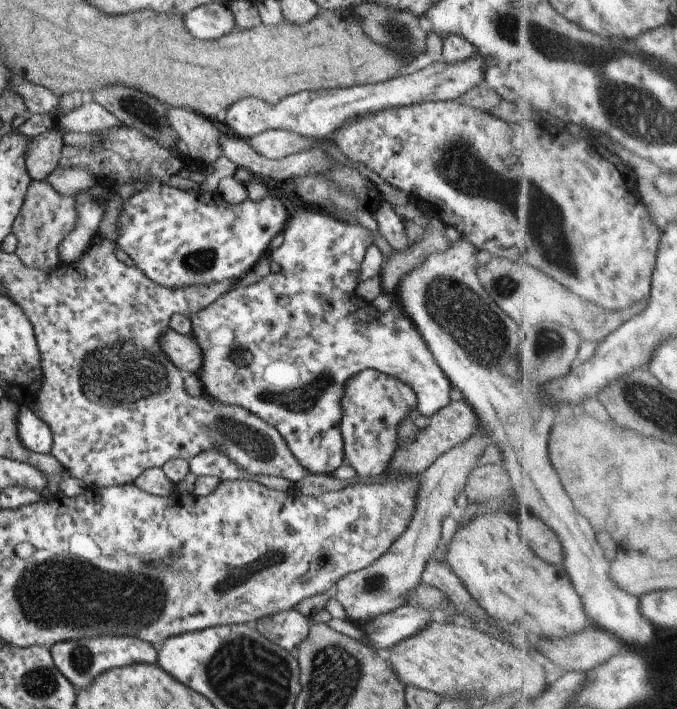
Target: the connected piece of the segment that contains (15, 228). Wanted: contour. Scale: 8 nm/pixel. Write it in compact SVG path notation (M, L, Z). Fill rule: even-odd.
M34 179L27 189L23 203L20 204L18 217L11 229L11 234L17 239L16 256L27 268L47 271L57 267L60 263L58 246L63 242L62 238L76 228L76 222L78 214L74 197L62 196L46 180Z

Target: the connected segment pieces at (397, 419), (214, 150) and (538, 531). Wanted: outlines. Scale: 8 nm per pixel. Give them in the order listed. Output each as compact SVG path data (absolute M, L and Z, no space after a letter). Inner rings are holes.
M367 369L346 382L340 400L340 432L344 442L344 460L354 468L358 477L372 478L385 473L396 450L398 424L417 408L416 404L417 396L409 384L382 371Z
M169 105L166 120L179 140L184 141L188 156L206 165L212 165L218 156L222 156L222 148L218 142L220 130L214 121L190 110L186 112L176 106L170 108Z
M522 514L517 516L517 526L522 543L528 543L530 539L532 549L540 556L544 556L544 560L552 564L564 562L564 544L550 524L546 524L542 518L534 514Z

